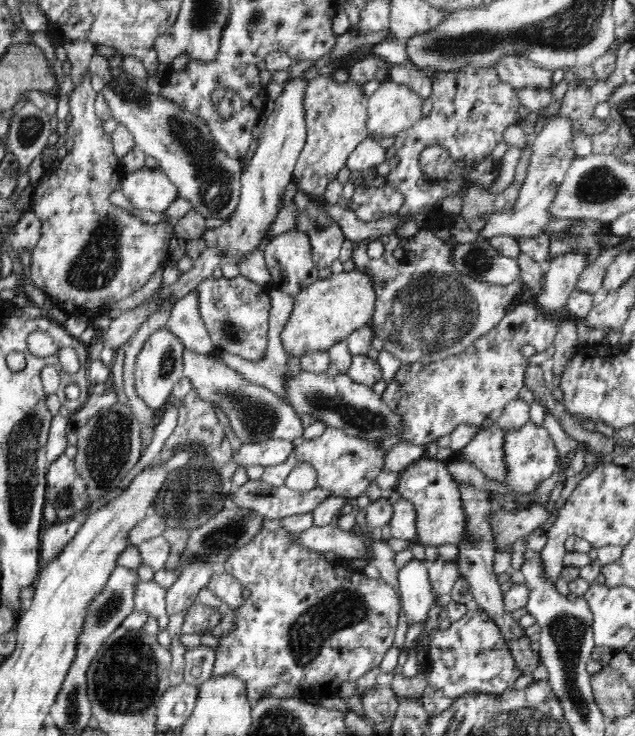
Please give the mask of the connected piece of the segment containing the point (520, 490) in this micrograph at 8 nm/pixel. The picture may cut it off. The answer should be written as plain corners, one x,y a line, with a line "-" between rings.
528,420
522,428
510,428
504,431
504,443
508,472
506,484
516,496
529,494
542,480
550,478
557,471
554,462
558,462
560,454
554,448
554,442
552,442
548,431
545,428
540,428
540,426
534,426
532,421

